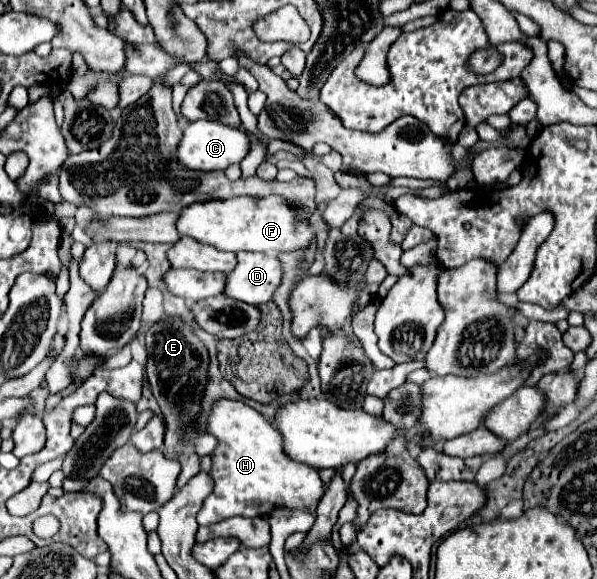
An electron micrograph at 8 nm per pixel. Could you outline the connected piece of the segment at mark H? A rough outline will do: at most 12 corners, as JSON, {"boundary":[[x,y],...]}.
{"boundary":[[237,400],[213,406],[215,488],[201,526],[277,508],[311,514],[319,472]]}

